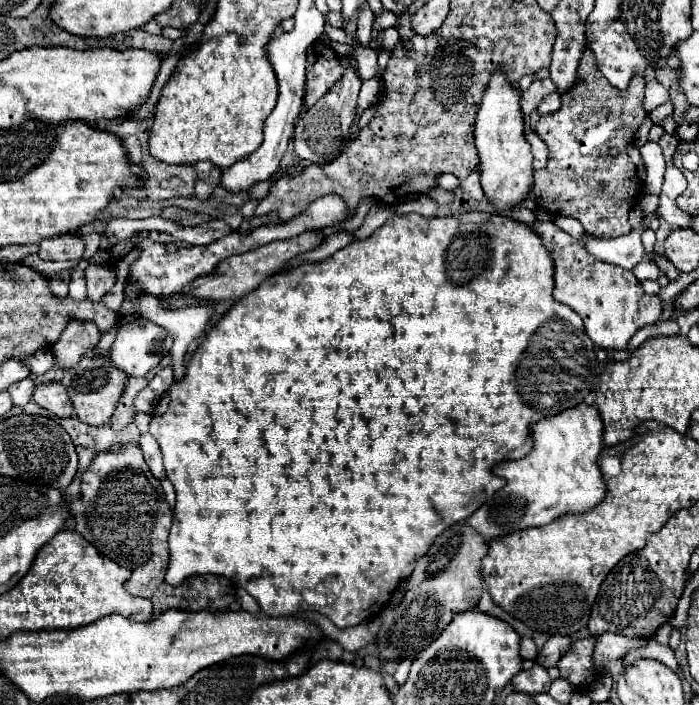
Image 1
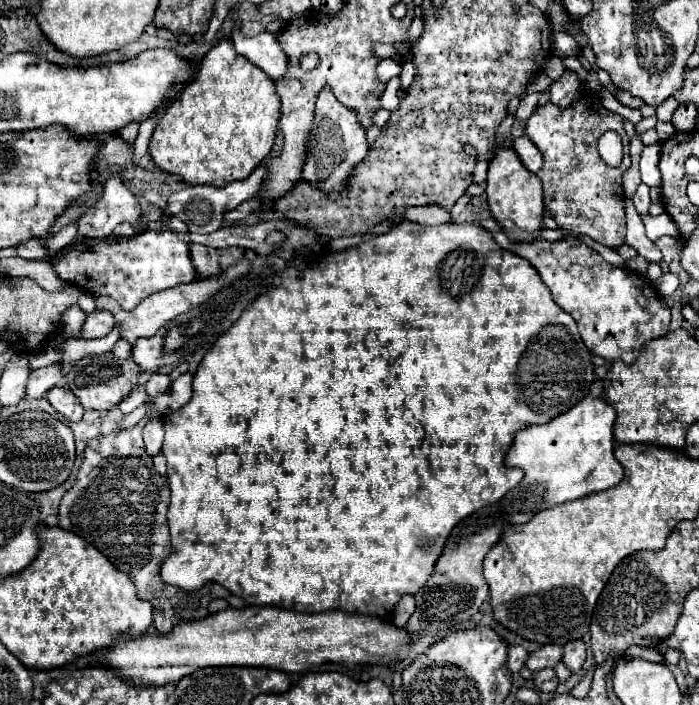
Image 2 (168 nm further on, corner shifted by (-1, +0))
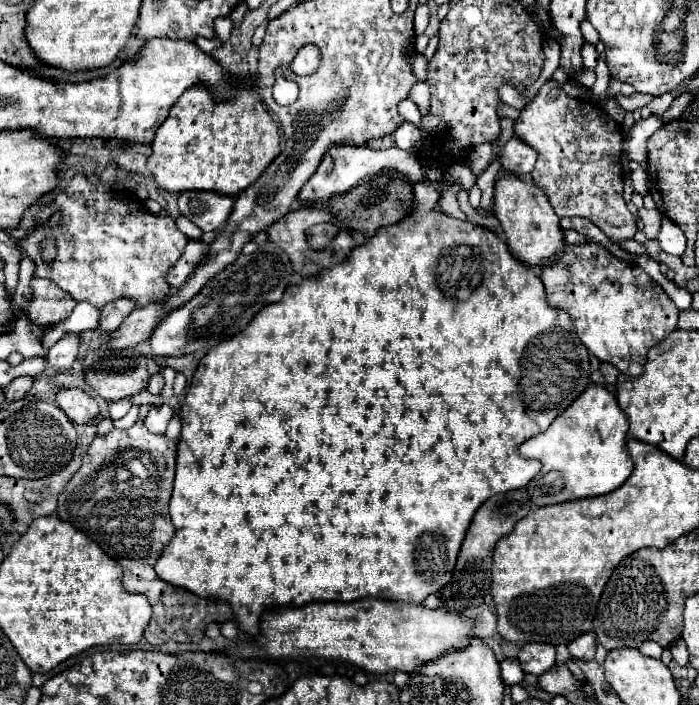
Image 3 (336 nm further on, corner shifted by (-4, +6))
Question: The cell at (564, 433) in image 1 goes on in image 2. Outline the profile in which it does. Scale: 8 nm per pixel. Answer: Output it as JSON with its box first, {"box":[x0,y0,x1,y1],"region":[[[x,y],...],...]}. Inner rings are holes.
{"box":[502,397,624,523],"region":[[[584,397],[576,407],[546,425],[532,425],[516,433],[516,439],[506,453],[506,465],[520,467],[526,475],[502,499],[506,523],[528,523],[542,509],[618,485],[624,477],[624,469],[614,457],[614,421],[616,411],[608,401]]]}

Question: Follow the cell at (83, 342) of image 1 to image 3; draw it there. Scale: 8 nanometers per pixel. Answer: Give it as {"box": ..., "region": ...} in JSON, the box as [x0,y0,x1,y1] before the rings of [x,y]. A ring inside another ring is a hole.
{"box":[99,299,137,333],"region":[[[119,299],[119,301],[113,301],[113,303],[107,303],[103,309],[101,309],[101,317],[99,317],[99,331],[103,333],[113,333],[121,321],[137,307],[137,303],[133,301],[127,301],[127,299]]]}

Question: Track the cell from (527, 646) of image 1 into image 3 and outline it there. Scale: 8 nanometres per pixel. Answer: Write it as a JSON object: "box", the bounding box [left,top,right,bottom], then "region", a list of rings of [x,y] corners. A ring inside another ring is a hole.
{"box":[501,659,523,685],"region":[[[505,659],[501,661],[501,677],[507,685],[515,685],[523,681],[523,669],[517,659]]]}

